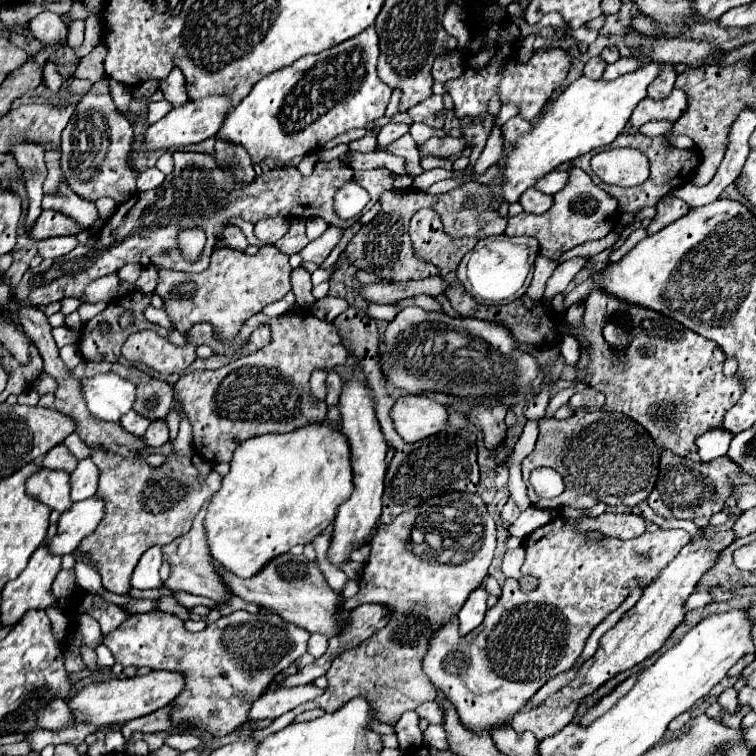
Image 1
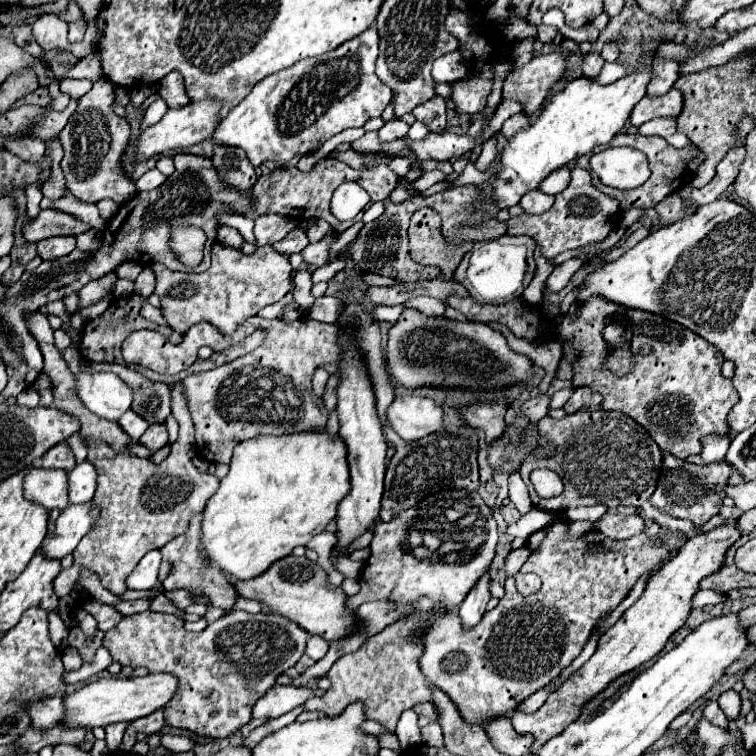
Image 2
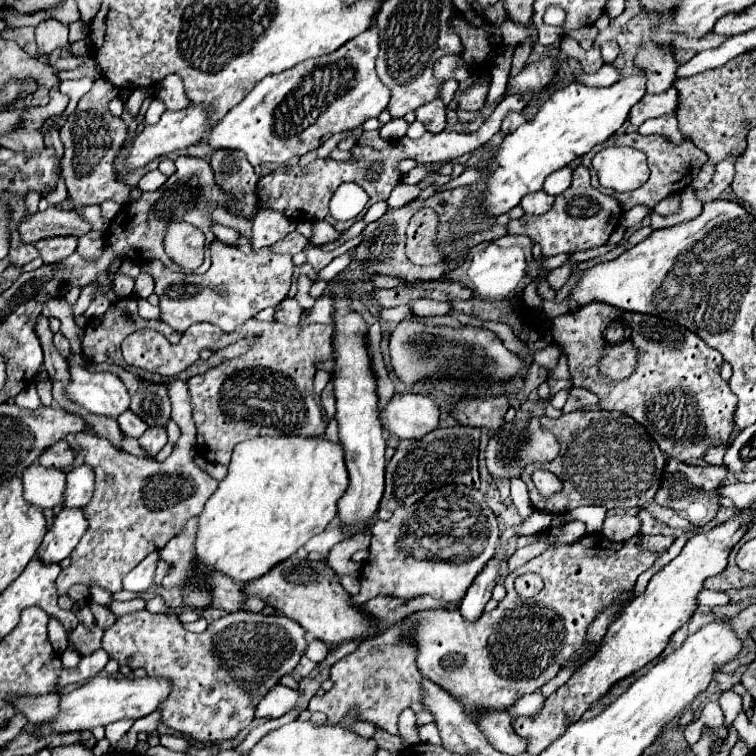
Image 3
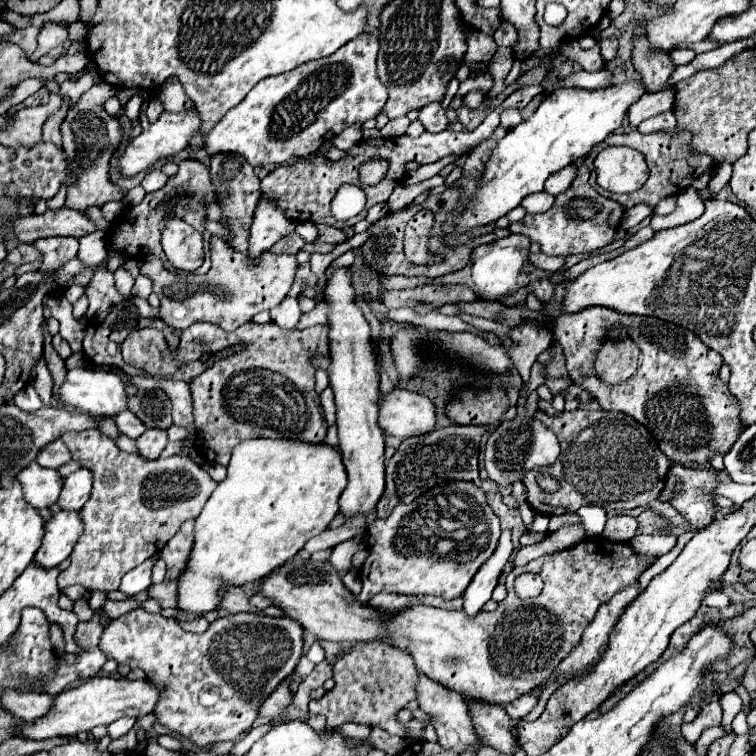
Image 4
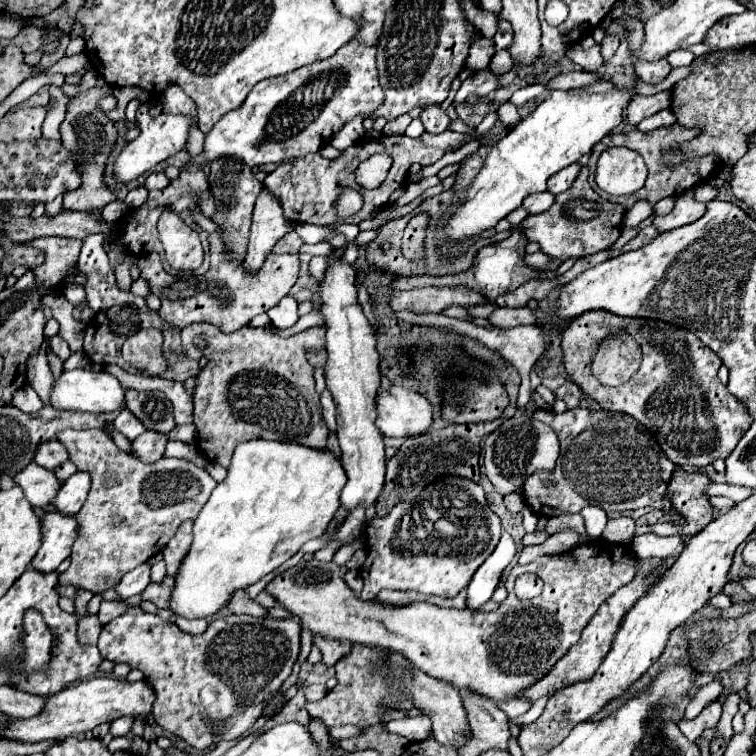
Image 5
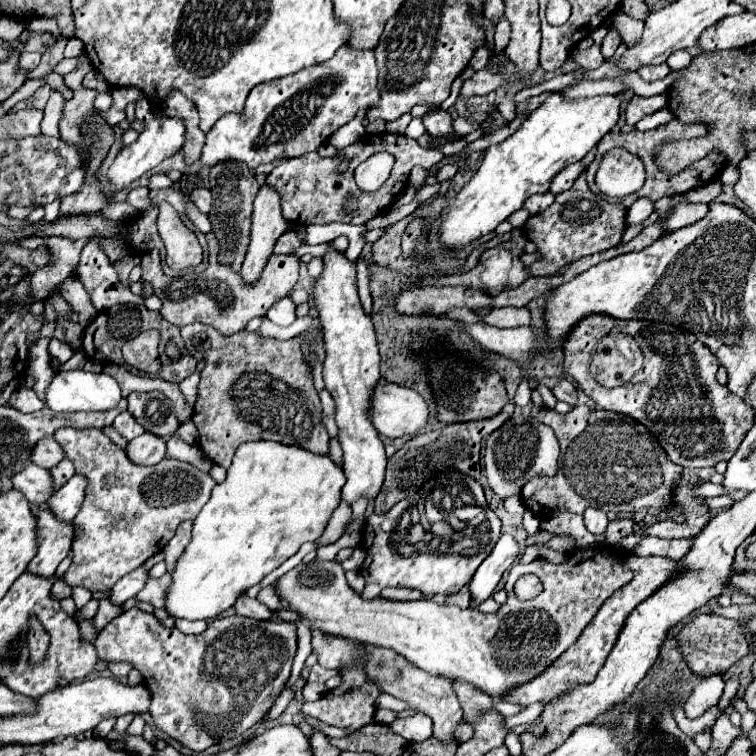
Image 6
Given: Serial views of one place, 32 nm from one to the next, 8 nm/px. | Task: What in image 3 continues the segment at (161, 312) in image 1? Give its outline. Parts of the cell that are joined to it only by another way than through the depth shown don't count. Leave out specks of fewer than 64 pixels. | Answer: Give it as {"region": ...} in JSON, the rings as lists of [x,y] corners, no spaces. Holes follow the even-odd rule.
{"region":[[[138,298],[138,309],[141,316],[148,320],[160,320],[160,309],[151,305],[147,299]]]}

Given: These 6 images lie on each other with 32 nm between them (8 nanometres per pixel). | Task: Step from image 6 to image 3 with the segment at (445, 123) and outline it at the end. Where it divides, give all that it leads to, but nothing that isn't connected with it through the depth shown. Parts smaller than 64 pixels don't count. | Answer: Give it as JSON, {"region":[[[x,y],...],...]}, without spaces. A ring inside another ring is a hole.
{"region":[[[440,98],[416,108],[416,120],[420,120],[428,132],[442,132],[446,128],[446,106]]]}

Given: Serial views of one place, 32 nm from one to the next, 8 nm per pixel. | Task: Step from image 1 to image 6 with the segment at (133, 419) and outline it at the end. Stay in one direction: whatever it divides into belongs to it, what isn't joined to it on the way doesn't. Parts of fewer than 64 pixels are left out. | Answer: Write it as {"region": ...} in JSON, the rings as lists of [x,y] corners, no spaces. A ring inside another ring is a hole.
{"region":[[[128,410],[122,412],[122,414],[118,414],[112,426],[114,426],[126,440],[132,440],[132,438],[136,438],[136,436],[140,436],[140,434],[144,432],[144,428],[140,428],[140,424],[136,422],[136,418],[134,418]]]}

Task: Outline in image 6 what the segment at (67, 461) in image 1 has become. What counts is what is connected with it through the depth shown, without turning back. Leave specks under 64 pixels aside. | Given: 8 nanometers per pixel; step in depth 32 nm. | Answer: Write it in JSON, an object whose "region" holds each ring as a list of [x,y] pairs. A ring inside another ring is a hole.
{"region":[[[44,438],[44,440],[40,440],[38,444],[36,444],[36,448],[34,448],[34,452],[32,452],[34,456],[30,458],[30,460],[34,460],[34,464],[38,464],[38,466],[42,466],[42,468],[54,468],[54,466],[58,466],[66,456],[64,456],[64,450],[60,448],[60,444],[56,444],[56,440],[54,438]]]}

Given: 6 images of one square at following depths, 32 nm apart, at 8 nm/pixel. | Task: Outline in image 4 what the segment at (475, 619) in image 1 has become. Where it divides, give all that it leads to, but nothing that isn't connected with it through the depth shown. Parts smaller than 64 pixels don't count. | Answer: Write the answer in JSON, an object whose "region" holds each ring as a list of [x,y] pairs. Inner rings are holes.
{"region":[[[504,530],[500,536],[500,544],[496,552],[488,558],[488,562],[476,572],[474,580],[470,582],[468,590],[464,592],[464,612],[466,616],[476,616],[484,608],[484,604],[490,600],[494,586],[498,584],[500,570],[506,562],[512,558],[512,542],[510,542],[510,532]]]}

